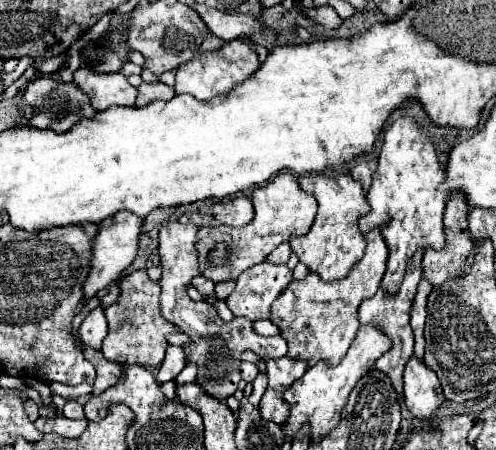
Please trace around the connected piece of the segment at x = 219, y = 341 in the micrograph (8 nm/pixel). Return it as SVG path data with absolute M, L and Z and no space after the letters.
M167 222L159 230L159 256L163 266L163 276L159 280L161 284L161 314L179 326L181 332L185 332L193 344L183 346L187 352L187 362L199 364L197 382L205 388L207 394L225 400L237 390L237 384L241 380L239 376L239 354L243 350L255 352L261 359L265 357L277 359L286 356L288 345L281 336L270 338L260 336L253 332L253 322L245 318L233 318L233 322L225 324L217 310L205 300L193 302L187 296L187 282L191 282L195 276L199 276L199 264L197 264L197 232L199 228L195 224L181 224L181 222Z

